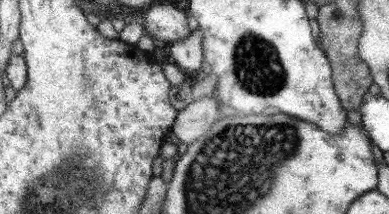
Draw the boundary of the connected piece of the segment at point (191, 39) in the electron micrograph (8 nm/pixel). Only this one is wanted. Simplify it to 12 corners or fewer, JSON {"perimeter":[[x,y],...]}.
{"perimeter":[[200,28],[174,42],[169,61],[201,71],[204,41]]}

